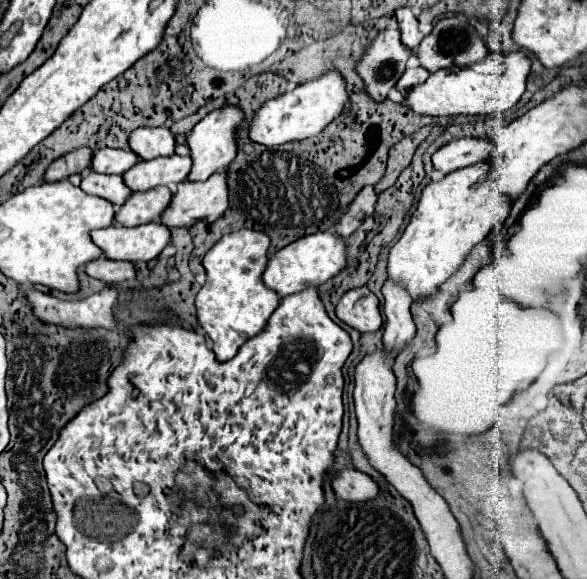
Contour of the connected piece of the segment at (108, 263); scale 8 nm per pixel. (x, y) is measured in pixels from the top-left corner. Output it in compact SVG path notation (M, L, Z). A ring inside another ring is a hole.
M100 257L96 261L90 261L86 265L86 273L94 279L106 281L106 283L124 283L136 279L136 267L130 261L112 261L106 257Z

